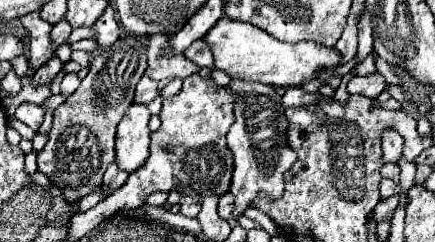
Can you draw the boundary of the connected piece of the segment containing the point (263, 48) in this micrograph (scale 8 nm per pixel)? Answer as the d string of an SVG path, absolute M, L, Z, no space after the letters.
M227 16L219 18L219 22L205 34L203 38L213 52L213 64L217 70L223 70L233 80L253 80L269 86L301 86L303 82L313 80L315 72L321 68L335 68L341 56L335 48L321 46L317 42L279 42L259 30L253 24L237 22Z

